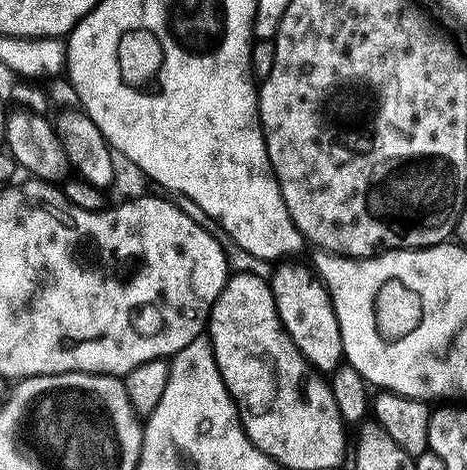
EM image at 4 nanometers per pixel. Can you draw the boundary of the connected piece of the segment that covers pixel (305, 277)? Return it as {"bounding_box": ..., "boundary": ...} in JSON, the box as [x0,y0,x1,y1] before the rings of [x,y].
{"bounding_box":[271,262,343,373],"boundary":[[[284,262],[281,265],[283,267],[278,271],[276,268],[271,275],[273,296],[281,323],[310,367],[321,373],[332,373],[343,363],[339,321],[335,317],[333,303],[329,300],[324,284],[310,270],[308,272],[291,263]]]}

